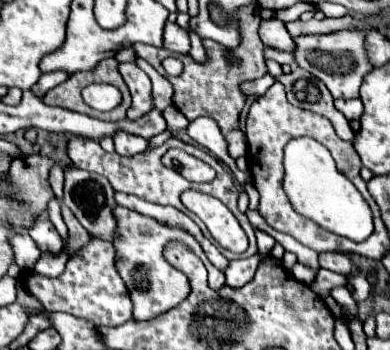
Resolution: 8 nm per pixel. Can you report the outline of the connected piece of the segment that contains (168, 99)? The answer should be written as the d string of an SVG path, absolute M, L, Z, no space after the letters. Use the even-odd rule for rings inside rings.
M137 58L136 64L148 75L152 81L152 103L158 111L164 111L172 105L172 85L158 75L156 70L144 59Z

